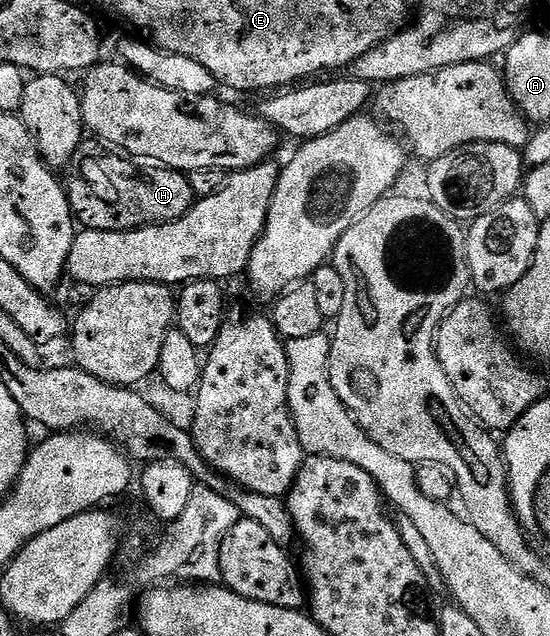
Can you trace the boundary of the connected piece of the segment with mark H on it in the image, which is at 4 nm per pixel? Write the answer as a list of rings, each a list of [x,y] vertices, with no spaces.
[[[95,138],[84,139],[71,159],[70,167],[72,169],[139,167],[139,173],[135,176],[136,184],[131,188],[132,194],[135,195],[135,205],[132,208],[126,208],[123,204],[107,204],[103,208],[102,202],[95,200],[99,196],[97,189],[73,187],[70,189],[72,213],[84,229],[93,232],[126,232],[132,228],[145,228],[149,224],[172,224],[174,220],[186,216],[197,199],[188,173],[165,166],[165,162],[157,162],[157,158],[120,154]]]

